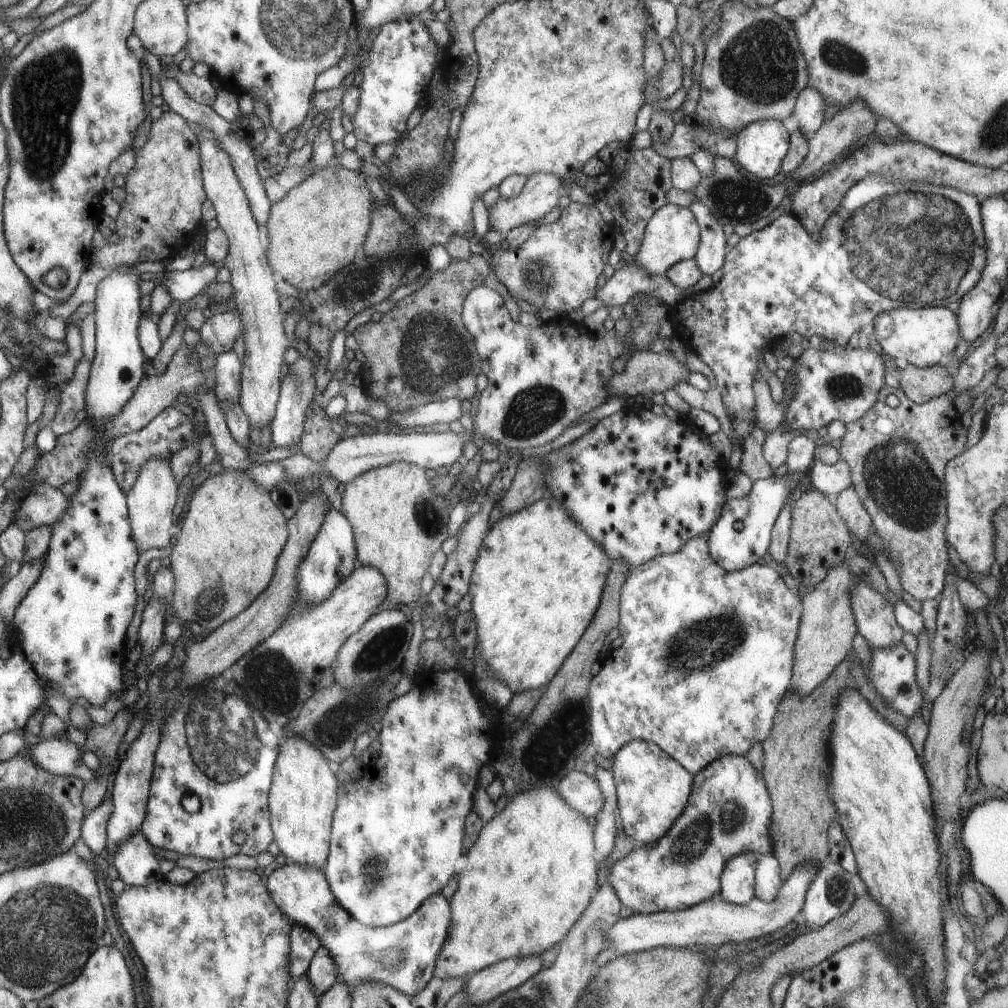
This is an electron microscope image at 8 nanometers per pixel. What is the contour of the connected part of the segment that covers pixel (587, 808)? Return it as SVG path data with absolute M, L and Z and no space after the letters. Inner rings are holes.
M573 770L559 782L555 792L585 818L595 817L602 810L602 793L594 780L583 772Z

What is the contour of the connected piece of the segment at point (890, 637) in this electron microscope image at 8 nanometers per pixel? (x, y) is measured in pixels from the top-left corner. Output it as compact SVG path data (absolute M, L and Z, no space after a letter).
M851 576L850 608L858 633L871 647L886 648L901 642L901 626L893 618L887 597L875 592L860 576Z

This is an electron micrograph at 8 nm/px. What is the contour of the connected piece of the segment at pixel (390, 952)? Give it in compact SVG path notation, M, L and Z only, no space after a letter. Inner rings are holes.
M287 862L281 868L273 868L271 867L266 872L264 872L264 879L267 890L269 890L271 901L274 902L275 905L285 914L291 924L293 926L301 926L302 928L307 928L311 930L315 937L319 940L320 946L323 946L327 953L330 954L331 961L334 965L334 973L336 973L335 980L341 982L343 985L346 985L349 992L351 992L358 986L363 985L364 983L378 983L396 992L399 992L403 995L414 996L417 995L420 991L423 991L423 988L426 988L426 985L430 982L431 978L434 977L434 969L437 957L441 954L442 945L446 943L445 934L448 934L447 924L450 924L449 919L449 908L447 906L447 900L443 898L443 896L439 894L432 895L428 897L427 900L419 906L417 911L414 911L410 916L407 916L407 919L398 921L393 925L388 925L385 927L367 927L366 925L360 924L357 920L354 920L353 917L350 916L349 913L346 912L345 909L342 908L341 905L338 904L338 901L335 900L333 892L331 892L329 882L326 880L325 874L321 872L319 869L315 869L314 867L309 867L308 865L297 865L296 863Z

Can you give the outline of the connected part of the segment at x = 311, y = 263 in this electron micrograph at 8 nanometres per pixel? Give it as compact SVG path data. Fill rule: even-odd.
M331 164L315 170L281 200L271 203L264 224L271 271L300 291L318 288L355 259L370 229L371 210L369 192L359 171Z

